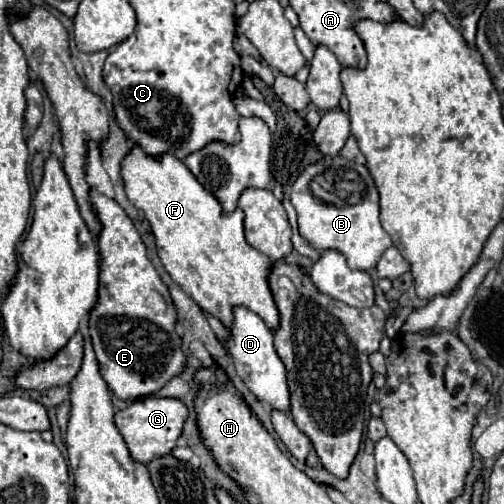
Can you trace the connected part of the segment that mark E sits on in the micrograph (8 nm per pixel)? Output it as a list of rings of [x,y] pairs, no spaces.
[[[90,190],[90,200],[102,224],[102,232],[98,236],[98,248],[102,256],[100,288],[98,302],[90,312],[90,336],[100,364],[100,374],[106,380],[108,388],[116,398],[132,402],[144,396],[158,394],[172,378],[176,378],[184,370],[186,354],[182,350],[182,338],[176,334],[178,312],[166,284],[160,280],[156,268],[148,260],[146,246],[126,212],[114,200],[98,194],[96,190]]]

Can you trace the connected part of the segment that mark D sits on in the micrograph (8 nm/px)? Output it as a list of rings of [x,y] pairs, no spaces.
[[[246,306],[234,308],[234,320],[228,326],[228,332],[230,332],[230,336],[224,338],[224,342],[228,346],[232,360],[234,360],[236,372],[244,380],[248,390],[256,398],[266,400],[272,408],[288,410],[290,408],[290,394],[288,394],[288,386],[286,386],[286,370],[284,370],[284,364],[278,358],[274,344],[272,344],[274,332],[264,324],[264,320],[258,314],[254,314]]]

